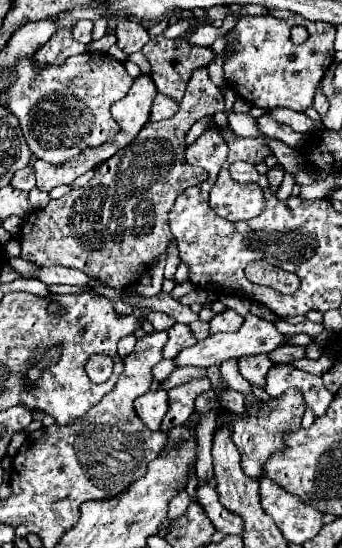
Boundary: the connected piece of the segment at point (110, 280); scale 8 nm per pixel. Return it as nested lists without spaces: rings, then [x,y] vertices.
[[[207,70],[195,72],[187,84],[185,98],[179,106],[179,112],[161,122],[147,122],[143,130],[137,134],[135,142],[121,148],[115,156],[105,160],[103,166],[95,170],[95,176],[77,190],[61,196],[59,200],[51,200],[47,208],[33,210],[21,228],[21,258],[39,266],[65,266],[85,272],[89,278],[99,280],[111,288],[125,288],[133,286],[143,272],[151,268],[155,258],[163,254],[173,240],[169,230],[169,212],[177,200],[177,196],[195,184],[207,180],[207,172],[203,168],[189,166],[185,160],[185,136],[189,128],[207,114],[225,112],[223,94],[215,84],[209,80]]]

